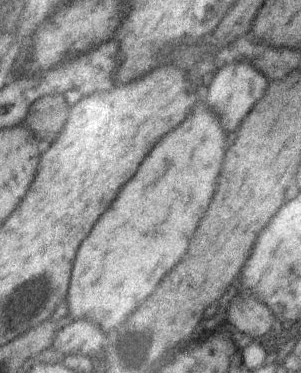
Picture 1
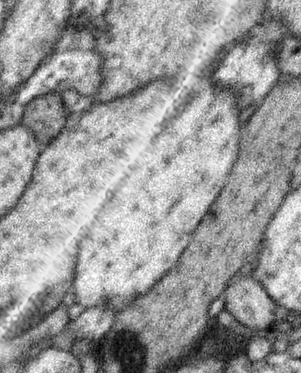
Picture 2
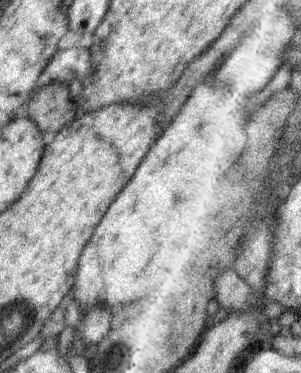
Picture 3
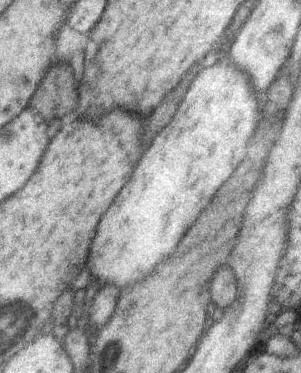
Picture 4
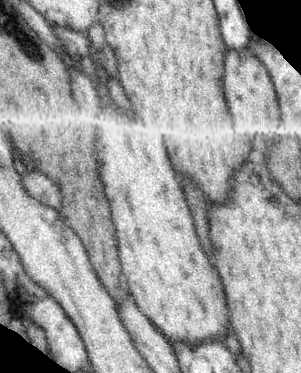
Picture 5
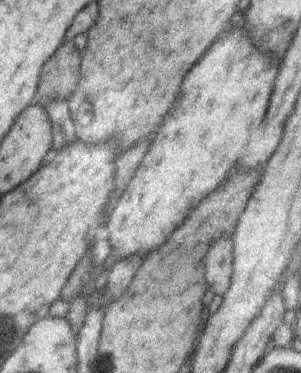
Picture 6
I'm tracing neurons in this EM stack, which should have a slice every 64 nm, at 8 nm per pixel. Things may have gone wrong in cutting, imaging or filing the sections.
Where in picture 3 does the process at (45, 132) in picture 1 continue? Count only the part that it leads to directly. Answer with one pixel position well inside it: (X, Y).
(52, 109)

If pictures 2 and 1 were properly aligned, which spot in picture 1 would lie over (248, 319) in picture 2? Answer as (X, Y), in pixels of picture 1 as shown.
(243, 325)

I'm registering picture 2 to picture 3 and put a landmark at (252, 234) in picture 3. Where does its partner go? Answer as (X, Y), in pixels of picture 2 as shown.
(255, 233)

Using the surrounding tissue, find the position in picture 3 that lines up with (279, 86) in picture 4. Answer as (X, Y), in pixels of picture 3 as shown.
(280, 81)

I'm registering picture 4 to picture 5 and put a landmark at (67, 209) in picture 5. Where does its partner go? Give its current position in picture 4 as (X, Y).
(221, 244)

